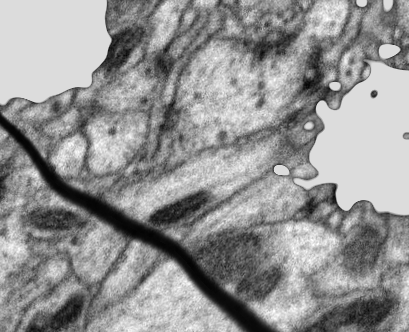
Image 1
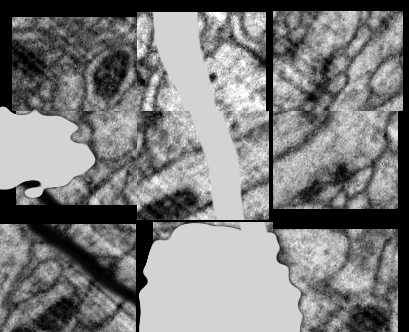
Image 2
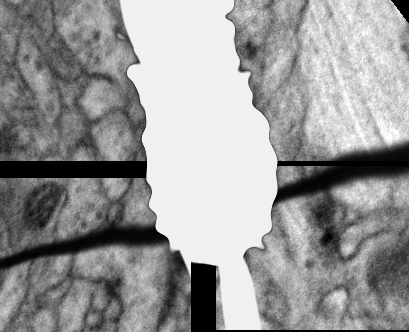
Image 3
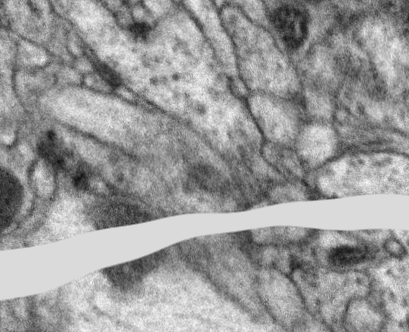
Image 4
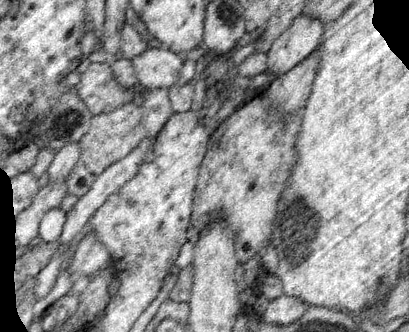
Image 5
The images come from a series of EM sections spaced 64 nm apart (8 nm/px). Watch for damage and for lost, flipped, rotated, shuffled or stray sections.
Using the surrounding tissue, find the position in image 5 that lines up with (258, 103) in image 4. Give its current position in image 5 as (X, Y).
(148, 128)

